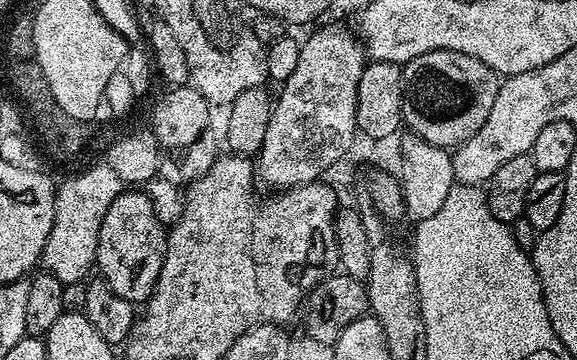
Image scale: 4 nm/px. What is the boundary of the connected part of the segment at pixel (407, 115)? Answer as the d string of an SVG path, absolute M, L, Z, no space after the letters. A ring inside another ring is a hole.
M424 52L424 56L416 56L402 66L402 120L405 129L410 129L413 137L423 138L428 146L457 148L482 127L484 120L488 120L488 112L492 112L499 85L499 75L488 68L488 64L480 64L480 60L464 56L464 52Z

